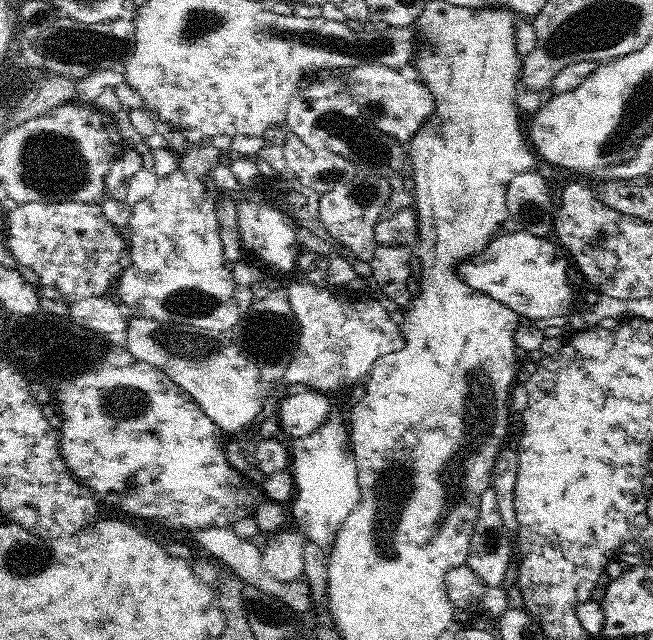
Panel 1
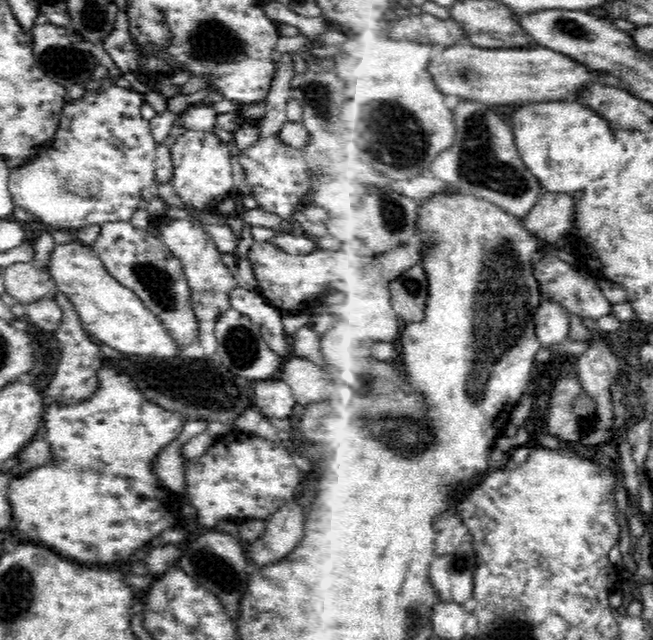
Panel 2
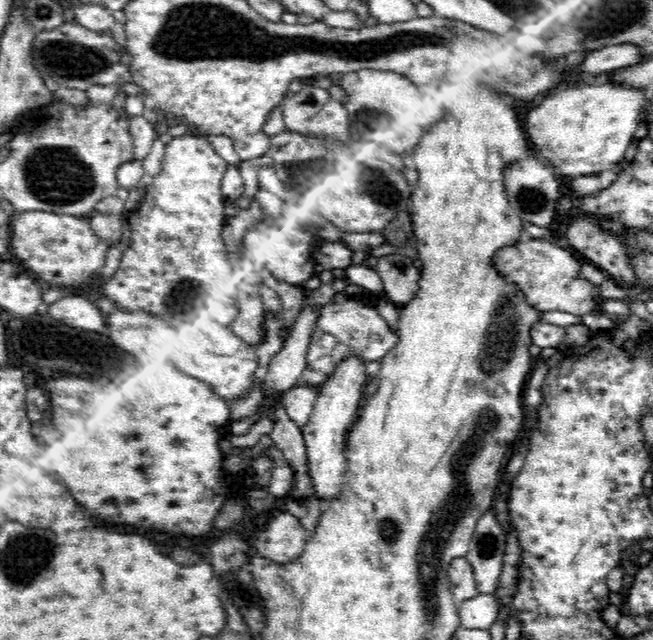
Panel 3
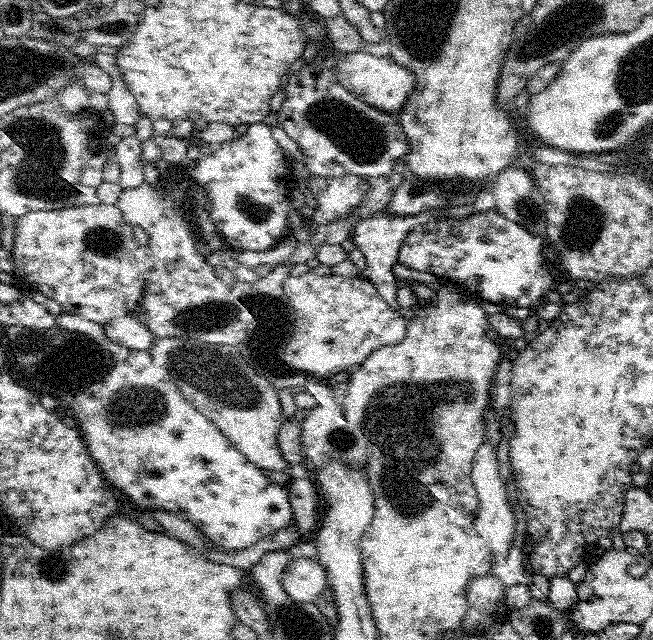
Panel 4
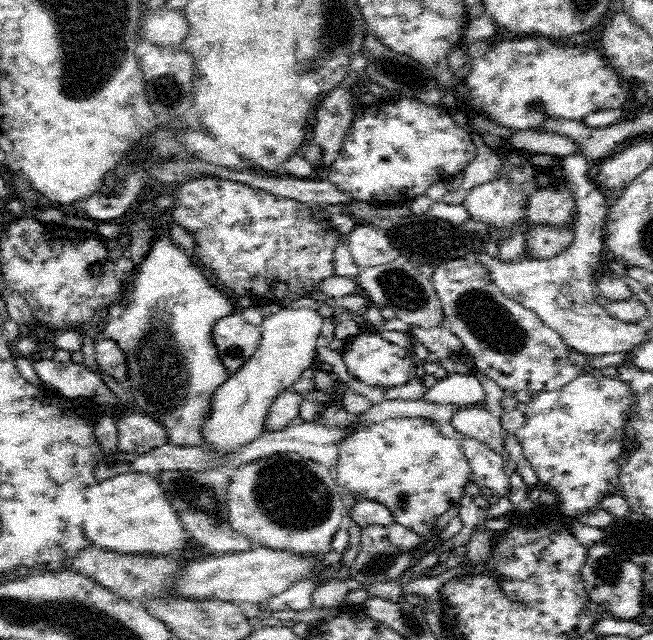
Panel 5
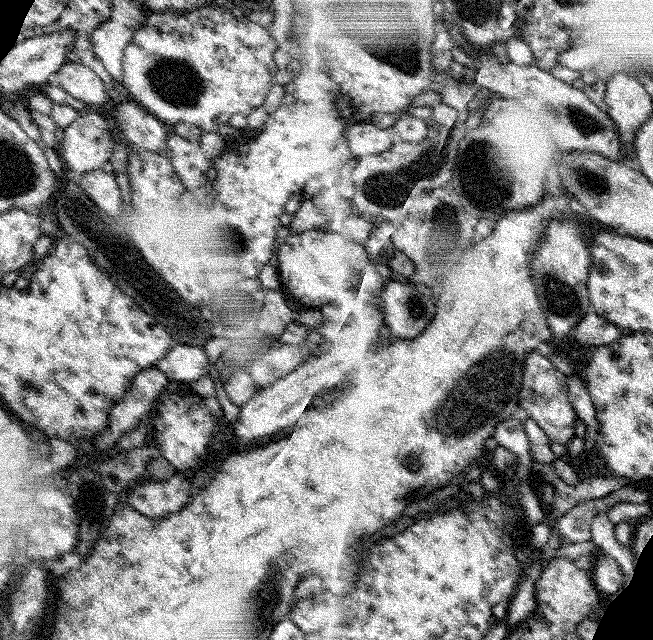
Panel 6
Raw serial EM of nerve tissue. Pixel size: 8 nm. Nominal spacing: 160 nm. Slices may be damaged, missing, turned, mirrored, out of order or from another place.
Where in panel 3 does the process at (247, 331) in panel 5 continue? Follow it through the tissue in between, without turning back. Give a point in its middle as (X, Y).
(400, 279)

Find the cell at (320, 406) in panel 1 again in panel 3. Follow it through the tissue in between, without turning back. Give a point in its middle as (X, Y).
(300, 402)

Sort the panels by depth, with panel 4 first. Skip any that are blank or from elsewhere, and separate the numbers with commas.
4, 1, 3, 6, 2, 5

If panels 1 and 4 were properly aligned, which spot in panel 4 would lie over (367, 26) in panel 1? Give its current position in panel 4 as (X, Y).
(354, 16)

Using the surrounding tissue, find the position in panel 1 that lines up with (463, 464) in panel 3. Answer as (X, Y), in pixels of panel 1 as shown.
(457, 469)

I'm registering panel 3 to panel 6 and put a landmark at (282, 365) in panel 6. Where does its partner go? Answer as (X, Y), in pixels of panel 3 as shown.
(316, 354)

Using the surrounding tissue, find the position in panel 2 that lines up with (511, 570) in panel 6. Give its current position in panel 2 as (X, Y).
(621, 445)

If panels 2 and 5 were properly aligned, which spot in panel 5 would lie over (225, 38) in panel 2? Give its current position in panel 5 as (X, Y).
(480, 588)

